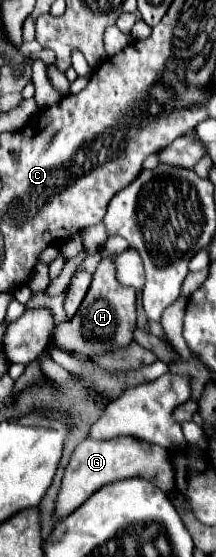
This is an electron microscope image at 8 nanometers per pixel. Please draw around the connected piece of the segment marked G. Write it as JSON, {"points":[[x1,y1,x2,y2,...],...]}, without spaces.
{"points":[[116,437,112,441,92,441,92,439,82,441,72,451,70,463,64,469,62,485,56,497,54,517,64,519,100,487,122,481,122,479,132,479,132,477,144,477,164,493,174,491,174,471,168,463,166,451,152,451,150,443,138,441,134,437]]}

